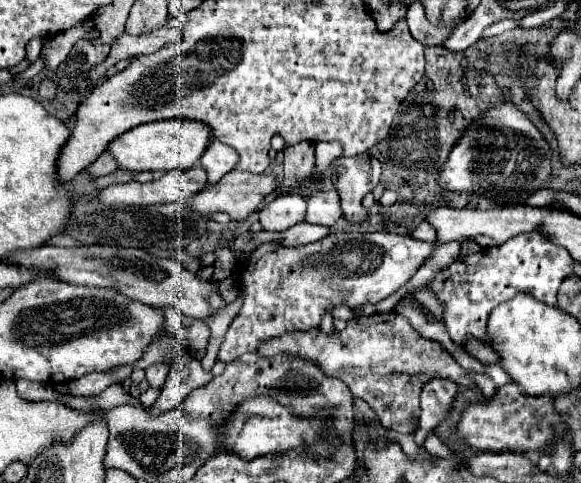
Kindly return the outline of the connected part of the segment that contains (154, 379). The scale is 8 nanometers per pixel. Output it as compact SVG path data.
M163 361L163 363L153 363L145 369L145 377L149 381L151 387L155 389L161 389L163 383L167 381L167 375L169 375L169 363Z

